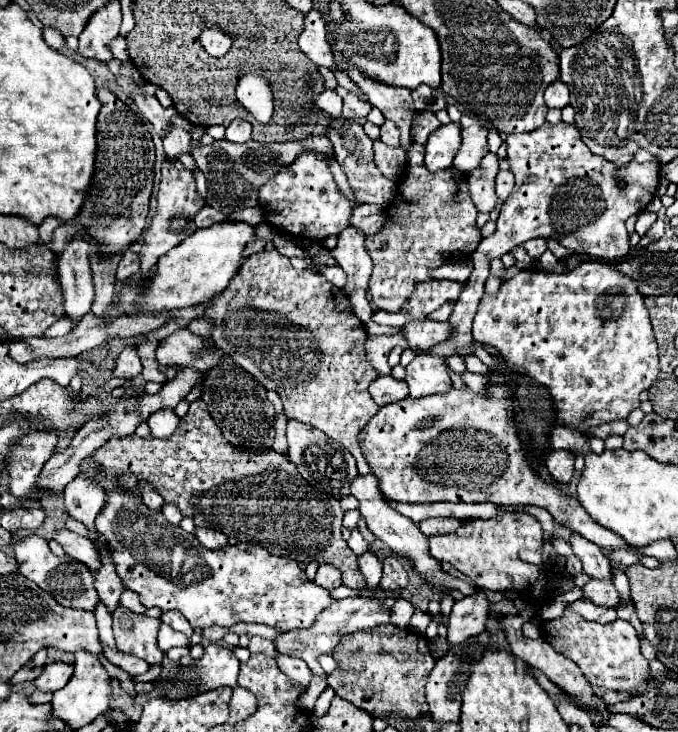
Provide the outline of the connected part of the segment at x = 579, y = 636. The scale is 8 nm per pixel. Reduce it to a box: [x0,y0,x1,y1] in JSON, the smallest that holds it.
[541,610,651,692]

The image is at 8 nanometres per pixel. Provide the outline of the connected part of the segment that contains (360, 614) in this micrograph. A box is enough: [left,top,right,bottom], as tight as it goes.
[273,596,389,680]

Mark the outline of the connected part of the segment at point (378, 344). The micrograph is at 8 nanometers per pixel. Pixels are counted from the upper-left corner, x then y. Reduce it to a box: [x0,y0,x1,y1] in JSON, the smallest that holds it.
[365,334,409,374]

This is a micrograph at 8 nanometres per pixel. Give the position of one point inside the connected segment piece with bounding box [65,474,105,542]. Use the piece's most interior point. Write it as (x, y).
(83, 499)

